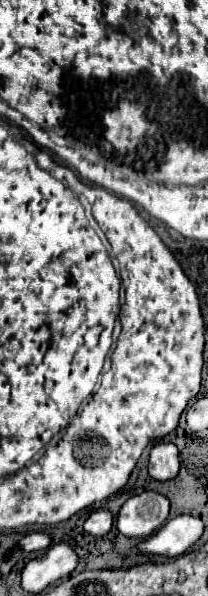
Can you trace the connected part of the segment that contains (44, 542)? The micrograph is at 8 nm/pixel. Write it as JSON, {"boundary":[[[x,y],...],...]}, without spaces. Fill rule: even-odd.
{"boundary":[[[29,533],[19,541],[19,545],[25,551],[39,551],[39,549],[47,549],[51,545],[51,537],[47,533]]]}

